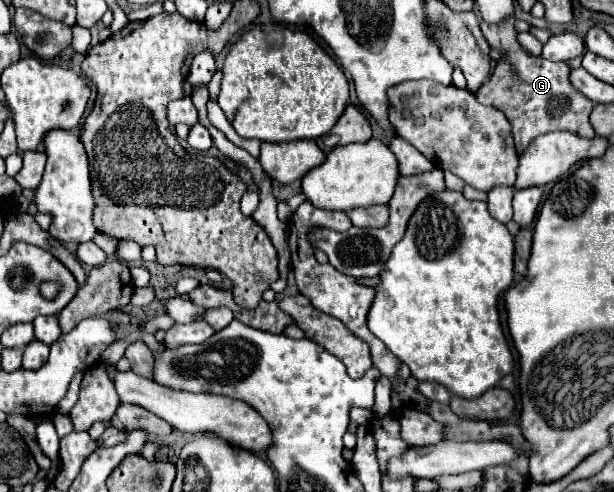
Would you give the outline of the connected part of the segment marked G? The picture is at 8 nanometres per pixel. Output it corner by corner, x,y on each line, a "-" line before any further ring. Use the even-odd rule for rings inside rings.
480,21
480,28
486,41
492,47
500,47
508,57
502,63
498,63
494,73
482,83
482,87
476,93
476,99
482,105
492,105
506,115
514,131
514,145
518,153
522,153
538,135
550,133
550,131
568,129
588,139
596,135
588,121
590,111
594,109
594,103
586,95
576,91
576,87
572,87
570,83
572,69
568,63
554,63
544,57
538,57
538,59
530,57
517,41
514,23
502,23
496,27

